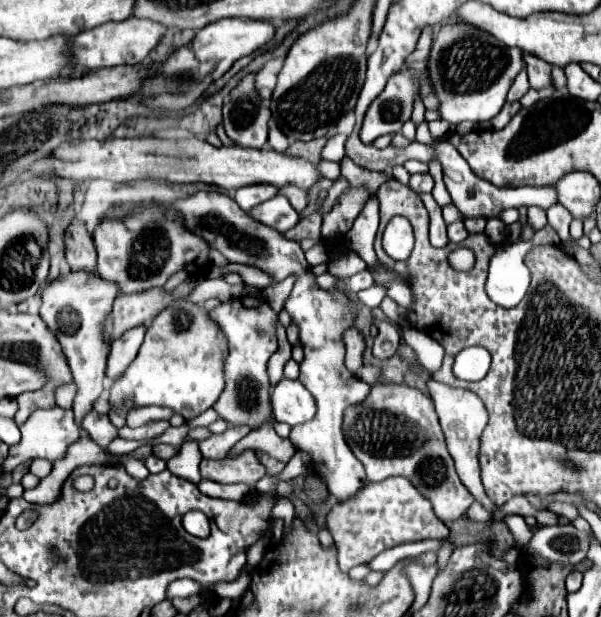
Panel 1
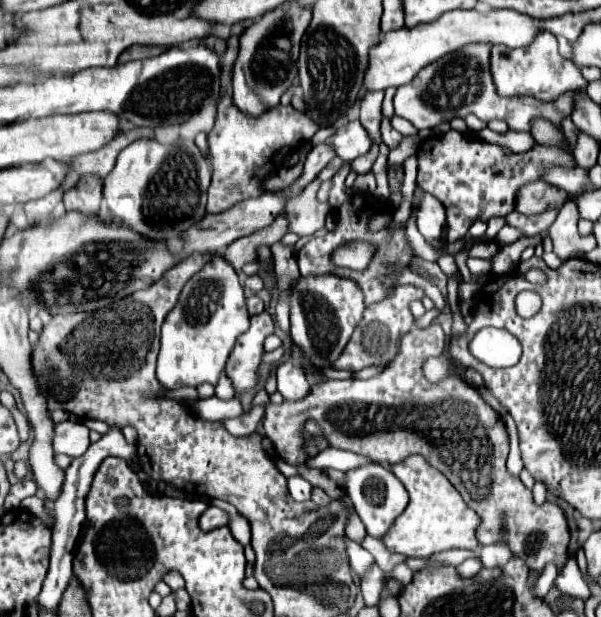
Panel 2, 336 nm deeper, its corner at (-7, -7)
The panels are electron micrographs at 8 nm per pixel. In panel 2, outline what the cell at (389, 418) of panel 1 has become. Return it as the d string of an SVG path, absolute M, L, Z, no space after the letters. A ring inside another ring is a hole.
M432 323L428 329L414 327L402 337L400 355L380 375L366 381L322 379L298 403L268 403L264 431L272 439L280 459L296 467L300 477L324 489L332 499L344 495L345 472L306 465L310 459L306 455L306 437L302 435L306 421L316 421L322 427L322 435L330 447L368 455L380 465L394 465L412 453L420 453L448 477L466 505L482 517L482 525L478 527L480 545L506 543L512 557L522 559L534 573L542 573L548 563L562 569L568 561L570 543L570 529L562 507L548 501L536 505L532 491L520 477L506 469L510 449L508 429L474 385L460 377L446 377L438 383L430 383L424 377L424 361L442 355L442 351L444 331L440 323Z

